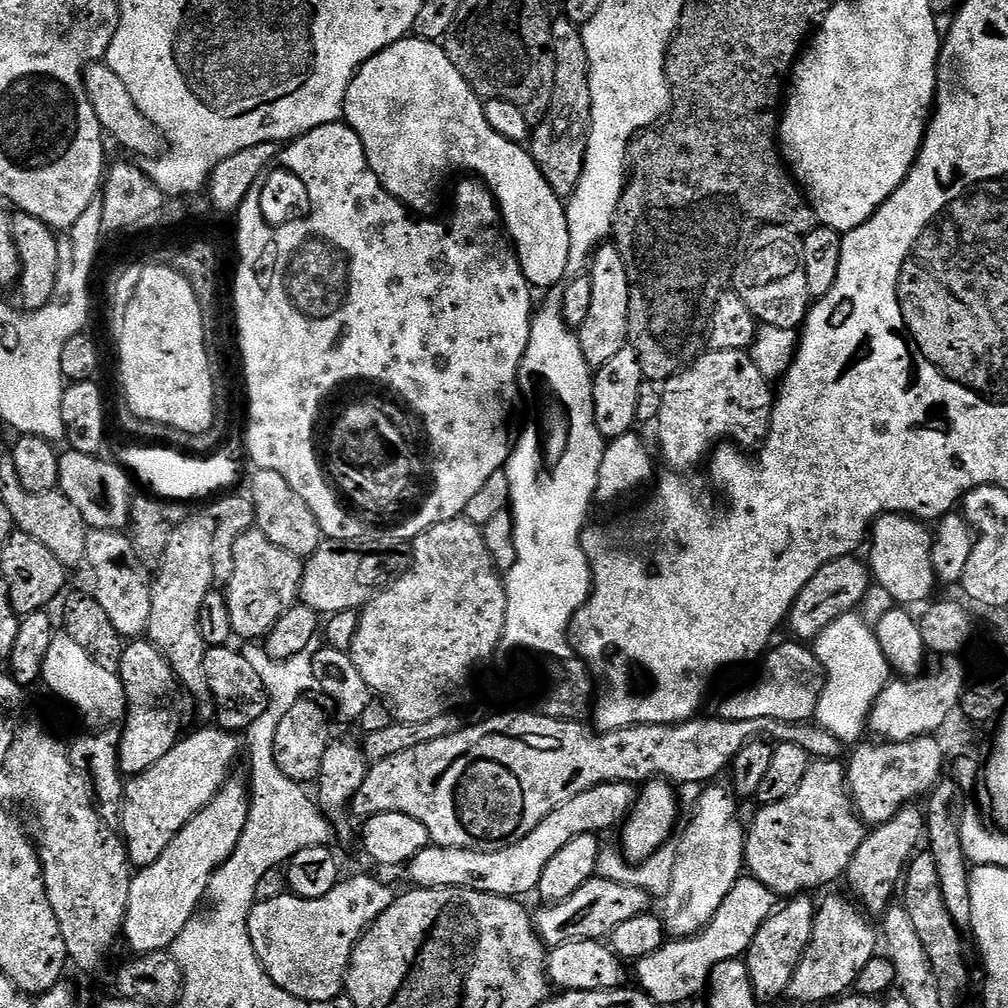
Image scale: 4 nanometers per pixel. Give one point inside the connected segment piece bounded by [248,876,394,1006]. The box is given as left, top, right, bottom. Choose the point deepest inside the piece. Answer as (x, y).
(306, 946)

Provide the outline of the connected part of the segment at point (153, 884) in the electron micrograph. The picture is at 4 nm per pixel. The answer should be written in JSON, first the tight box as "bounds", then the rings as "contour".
{"bounds":[123,778,250,953],"contour":[[[237,778],[229,779],[209,804],[201,810],[166,846],[166,850],[152,864],[141,867],[132,877],[128,914],[124,919],[123,939],[133,948],[133,953],[162,952],[171,949],[186,926],[197,915],[200,899],[209,895],[211,876],[234,854],[248,821],[250,788]]]}

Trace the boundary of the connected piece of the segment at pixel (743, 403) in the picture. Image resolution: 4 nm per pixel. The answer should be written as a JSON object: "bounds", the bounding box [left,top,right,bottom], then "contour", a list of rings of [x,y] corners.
{"bounds":[658,348,774,473],"contour":[[[712,348],[700,353],[694,363],[663,381],[662,408],[658,419],[660,448],[679,473],[696,468],[724,441],[752,450],[764,443],[772,428],[774,388],[744,350]]]}

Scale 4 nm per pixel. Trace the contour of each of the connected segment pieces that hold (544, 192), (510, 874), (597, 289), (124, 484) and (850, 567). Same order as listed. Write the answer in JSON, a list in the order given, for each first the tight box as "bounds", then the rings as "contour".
[{"bounds":[343,38,570,289],"contour":[[[405,38],[396,44],[391,44],[386,50],[382,50],[374,58],[366,61],[362,67],[356,72],[356,76],[350,82],[348,93],[346,94],[346,102],[344,103],[343,119],[349,128],[353,128],[358,135],[362,146],[366,150],[366,158],[368,165],[374,170],[374,174],[378,174],[378,178],[382,182],[382,186],[386,186],[386,190],[395,198],[408,205],[409,209],[415,210],[417,213],[424,214],[428,207],[432,204],[432,195],[436,192],[436,179],[439,178],[440,172],[464,172],[460,174],[475,174],[490,189],[493,196],[496,197],[496,203],[500,205],[503,223],[506,225],[510,238],[514,243],[517,255],[520,257],[520,265],[522,266],[528,283],[533,289],[552,288],[559,282],[563,276],[569,275],[568,263],[570,262],[570,230],[568,229],[568,210],[565,201],[550,186],[550,182],[544,177],[544,171],[536,164],[531,151],[524,144],[515,144],[514,141],[508,140],[502,134],[498,134],[498,130],[494,130],[494,126],[490,126],[490,122],[484,113],[485,101],[476,95],[474,89],[468,83],[468,80],[456,68],[454,62],[449,58],[445,49],[439,43],[423,38]]]},{"bounds":[406,780,637,898],"contour":[[[611,780],[574,794],[562,806],[554,806],[542,822],[526,838],[508,844],[505,848],[442,848],[429,846],[422,849],[406,865],[411,883],[417,888],[469,888],[489,892],[495,896],[524,898],[527,892],[535,893],[540,886],[542,870],[554,859],[558,850],[574,838],[605,834],[612,827],[623,825],[636,804],[637,785]]]},{"bounds":[578,242,634,366],"contour":[[[605,242],[597,248],[595,256],[590,261],[591,272],[590,306],[588,315],[579,325],[578,335],[589,365],[599,366],[610,362],[610,358],[614,358],[614,354],[618,354],[618,350],[622,350],[629,343],[630,300],[634,289],[628,276],[628,266],[615,243]]]},{"bounds":[59,451,134,530],"contour":[[[65,451],[60,458],[59,491],[81,511],[89,529],[124,530],[132,518],[134,480],[115,459],[104,460],[81,452]]]},{"bounds":[786,554,874,641],"contour":[[[853,554],[834,558],[826,562],[826,566],[822,566],[818,574],[810,578],[810,582],[806,582],[806,586],[792,604],[792,611],[788,613],[786,621],[787,627],[792,627],[792,632],[796,635],[793,637],[797,641],[815,641],[822,634],[822,630],[826,630],[826,626],[830,626],[838,618],[855,613],[859,609],[856,607],[867,598],[868,587],[873,587],[874,577],[869,565],[865,561],[863,564],[858,557],[859,555]]]}]

